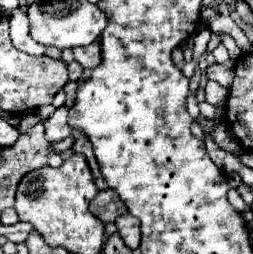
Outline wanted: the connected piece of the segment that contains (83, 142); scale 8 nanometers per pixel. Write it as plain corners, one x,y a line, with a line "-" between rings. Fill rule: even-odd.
73,130
73,136
77,138
77,140
75,140
75,144
73,144
73,150
85,156
85,160
87,160
87,164
89,164
89,168
91,168
93,176
95,176
95,178
99,178
99,166
97,166
97,160
95,160
95,156
93,156
91,142
87,140
87,136
83,136
83,134
81,134
81,132
77,132
77,130

